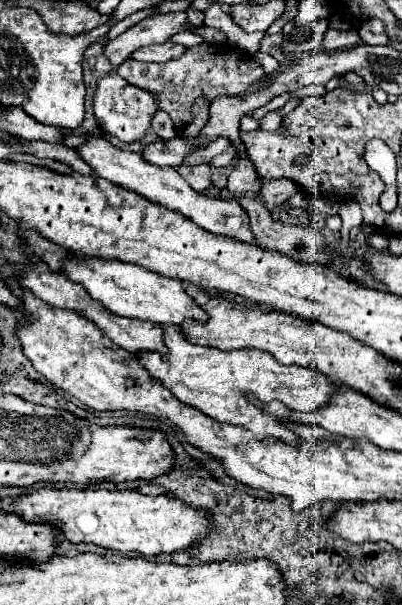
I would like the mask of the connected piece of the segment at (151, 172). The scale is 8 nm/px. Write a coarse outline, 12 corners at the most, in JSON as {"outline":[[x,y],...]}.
{"outline":[[87,134],[79,156],[101,178],[251,244],[235,200],[197,194],[175,168]]}

